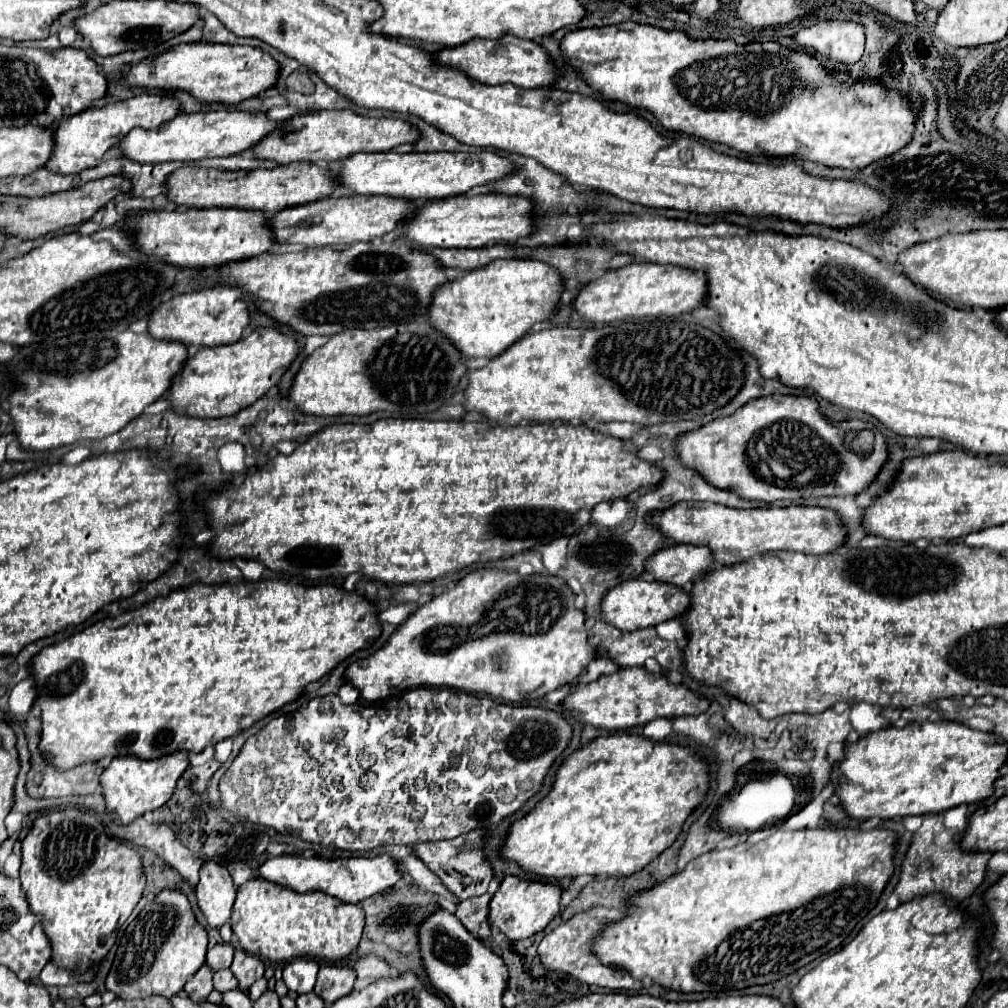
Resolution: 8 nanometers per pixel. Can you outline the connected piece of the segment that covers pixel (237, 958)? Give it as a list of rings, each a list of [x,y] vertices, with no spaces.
[[[238,950],[234,954],[234,962],[232,962],[230,970],[238,978],[238,990],[242,990],[242,992],[248,990],[256,980],[260,980],[264,976],[264,964],[258,958],[246,954],[244,950]]]

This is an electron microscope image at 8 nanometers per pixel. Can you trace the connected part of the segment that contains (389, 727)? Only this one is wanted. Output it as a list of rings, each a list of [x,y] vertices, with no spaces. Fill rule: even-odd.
[[[416,688],[416,690],[404,692],[400,698],[394,696],[382,702],[360,700],[354,704],[344,704],[340,702],[336,694],[330,694],[330,696],[320,696],[320,698],[310,700],[296,712],[280,714],[278,718],[270,720],[262,730],[258,730],[254,736],[250,736],[218,784],[220,802],[224,810],[248,822],[270,826],[276,832],[296,832],[304,842],[350,850],[350,852],[368,852],[384,844],[414,846],[414,844],[430,842],[430,840],[448,840],[470,830],[482,830],[482,828],[494,826],[504,816],[510,816],[512,812],[516,812],[540,788],[550,764],[568,746],[570,736],[572,736],[572,728],[556,712],[532,708],[532,706],[510,706],[510,704],[494,702],[488,696],[454,692],[448,688],[444,690]]]

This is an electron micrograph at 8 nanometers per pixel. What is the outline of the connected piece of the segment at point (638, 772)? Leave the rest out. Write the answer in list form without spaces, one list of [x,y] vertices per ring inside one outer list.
[[[630,732],[594,738],[558,766],[550,792],[526,816],[510,826],[500,856],[504,862],[516,862],[520,868],[540,878],[560,880],[580,874],[630,876],[674,842],[686,816],[704,800],[706,790],[706,764],[686,746],[652,742]]]

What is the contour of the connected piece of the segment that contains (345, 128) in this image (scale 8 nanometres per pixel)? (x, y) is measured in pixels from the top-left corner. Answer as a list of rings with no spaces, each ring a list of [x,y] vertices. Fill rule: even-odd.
[[[314,110],[296,114],[280,122],[250,150],[258,160],[274,160],[278,164],[290,162],[338,162],[358,152],[384,152],[398,144],[412,144],[418,140],[418,130],[404,120],[394,118],[366,118],[352,110]],[[288,128],[300,130],[288,130]]]

